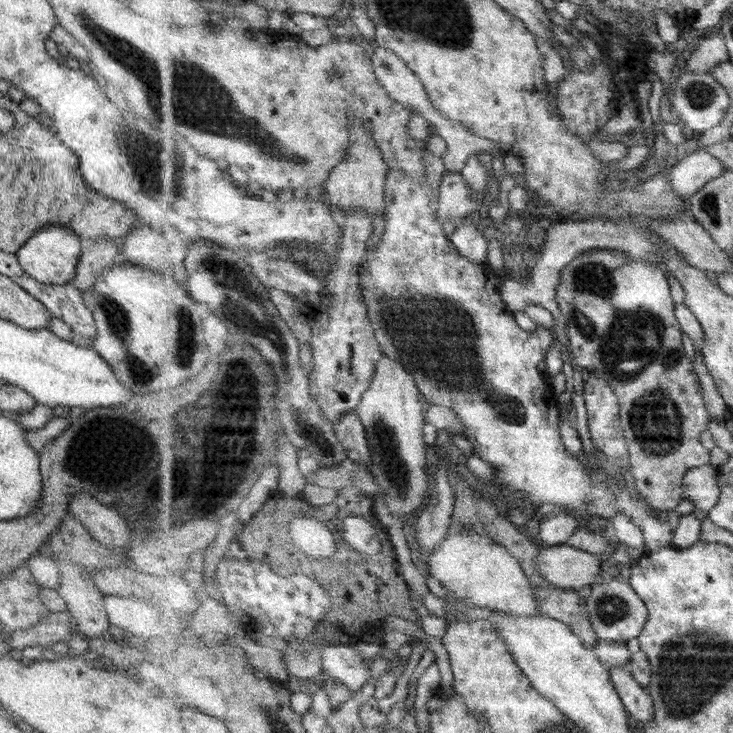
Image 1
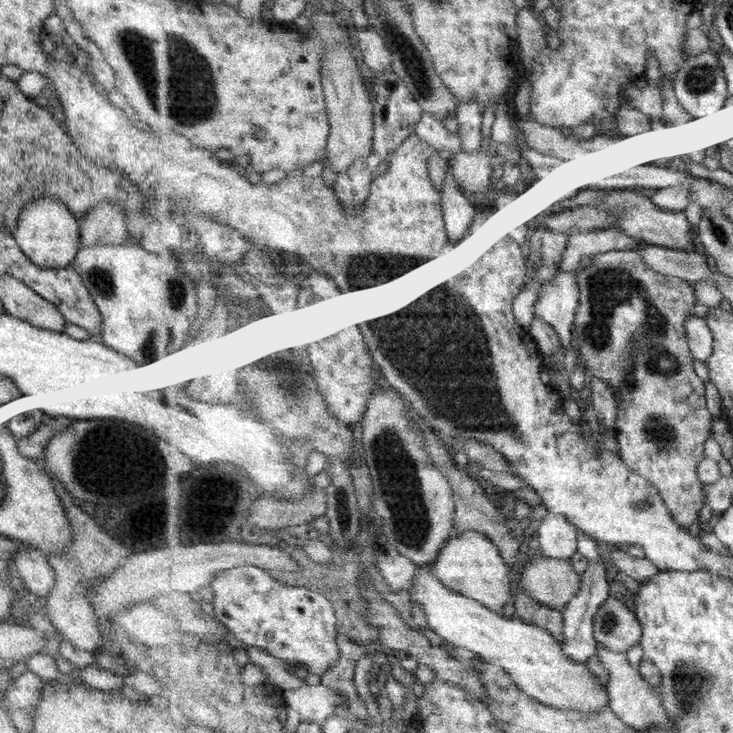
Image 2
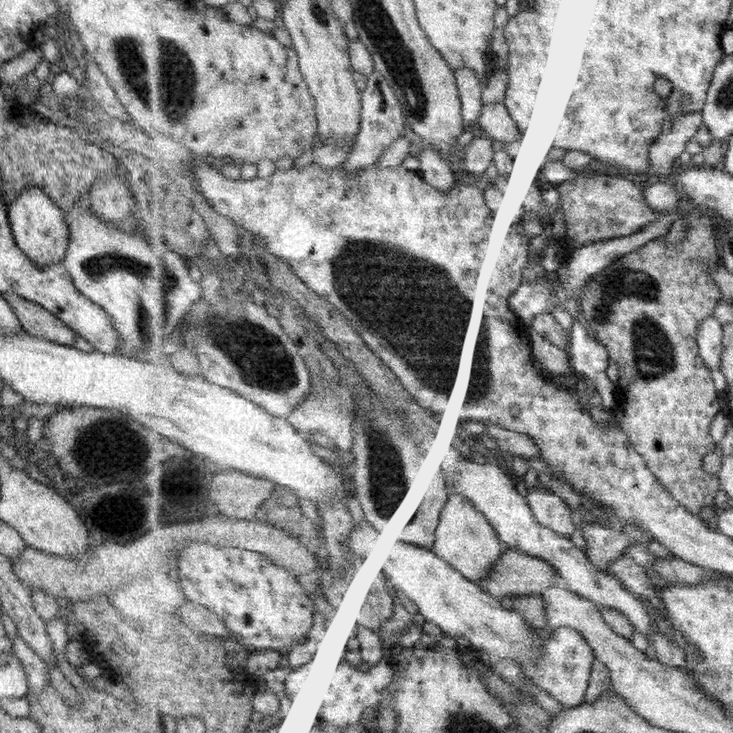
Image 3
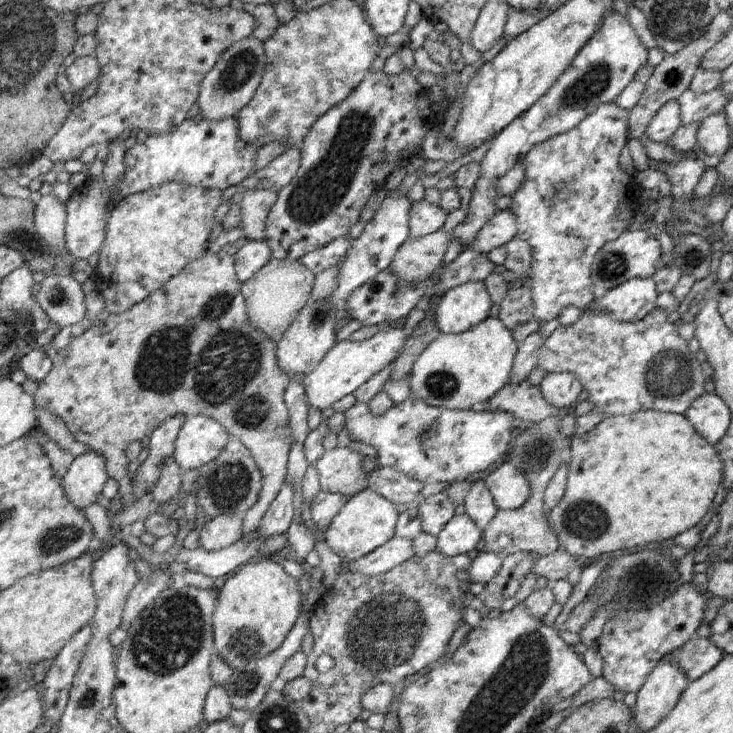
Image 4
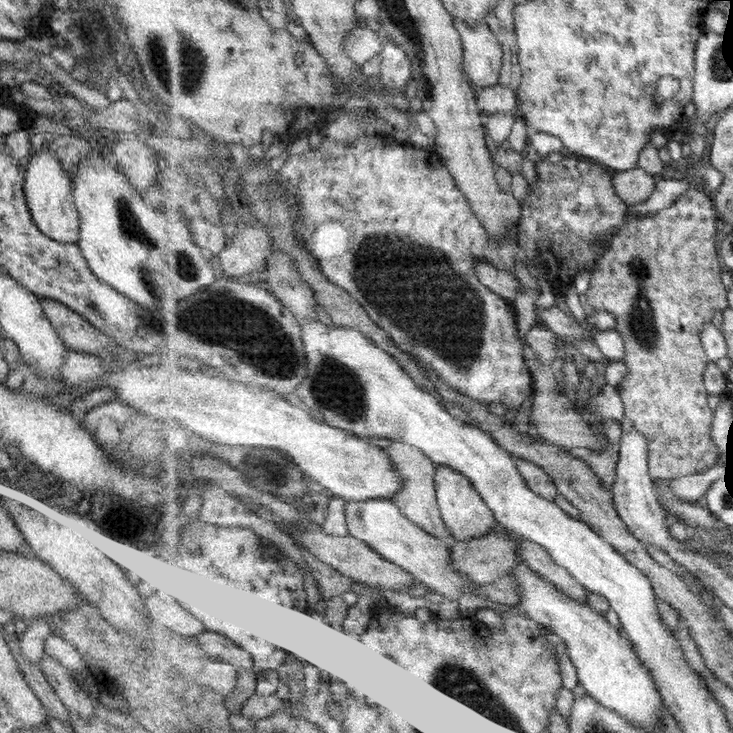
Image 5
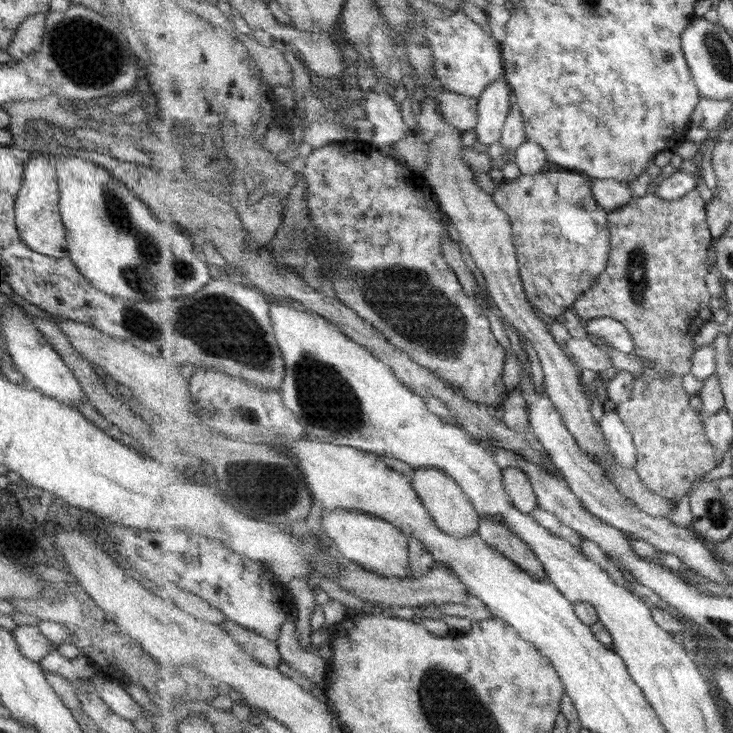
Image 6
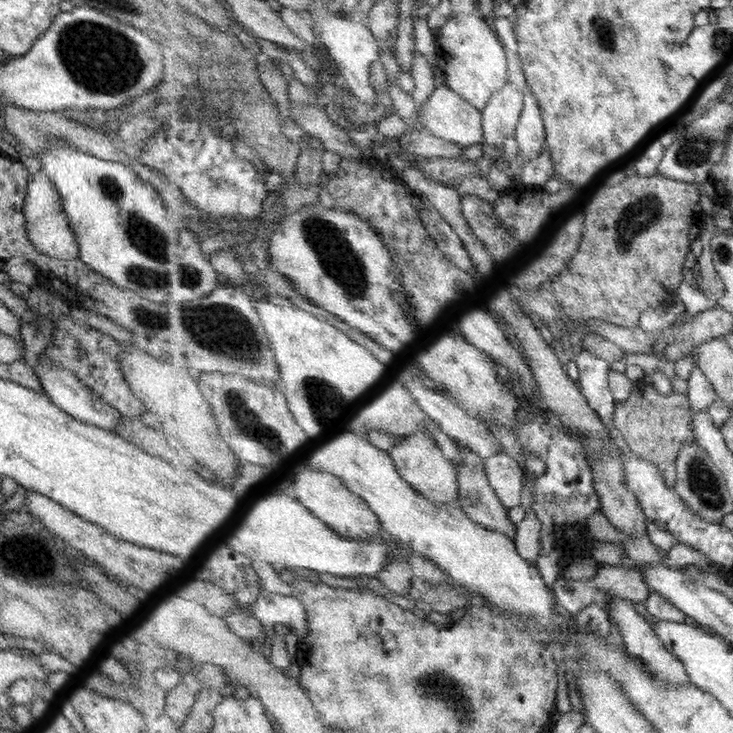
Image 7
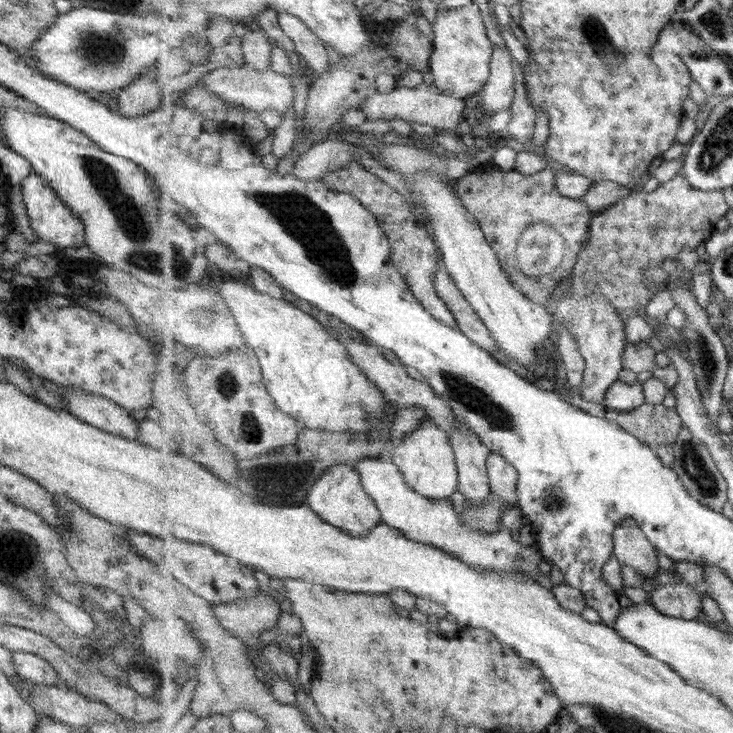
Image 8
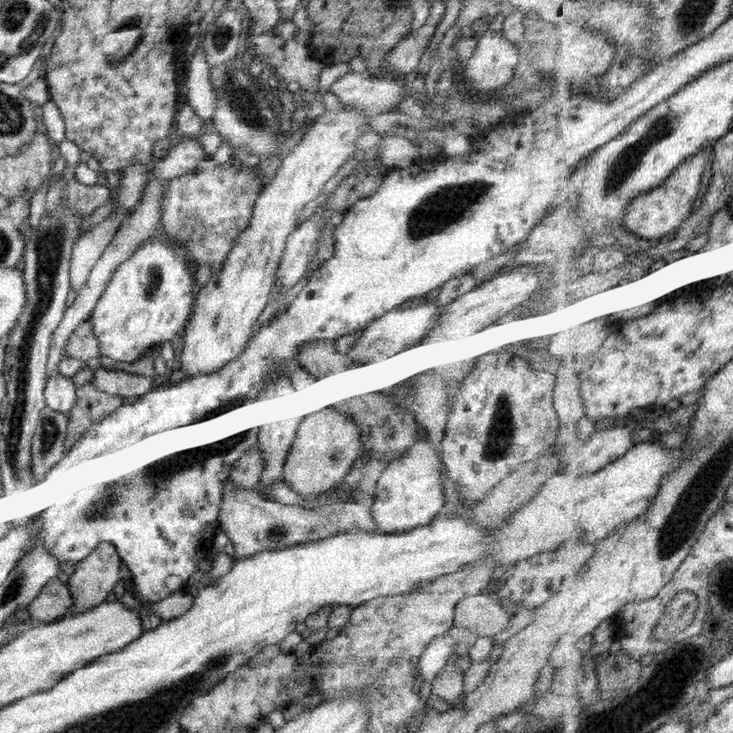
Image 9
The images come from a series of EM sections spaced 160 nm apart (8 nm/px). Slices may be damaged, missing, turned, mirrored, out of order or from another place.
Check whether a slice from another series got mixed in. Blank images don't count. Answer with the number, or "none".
4

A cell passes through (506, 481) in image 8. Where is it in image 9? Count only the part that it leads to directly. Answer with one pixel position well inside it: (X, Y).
(245, 472)

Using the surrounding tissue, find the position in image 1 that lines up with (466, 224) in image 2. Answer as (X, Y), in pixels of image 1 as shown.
(470, 234)

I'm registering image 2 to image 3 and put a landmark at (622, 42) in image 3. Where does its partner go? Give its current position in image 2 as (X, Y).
(598, 19)

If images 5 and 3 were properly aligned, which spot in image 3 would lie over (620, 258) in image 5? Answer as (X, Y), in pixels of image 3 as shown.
(626, 272)

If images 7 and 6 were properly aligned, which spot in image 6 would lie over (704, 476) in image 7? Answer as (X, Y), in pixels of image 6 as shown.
(707, 479)

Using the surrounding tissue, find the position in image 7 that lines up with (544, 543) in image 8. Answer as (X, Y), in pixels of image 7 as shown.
(538, 537)

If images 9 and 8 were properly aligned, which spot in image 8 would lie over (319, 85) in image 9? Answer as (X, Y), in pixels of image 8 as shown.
(408, 99)

